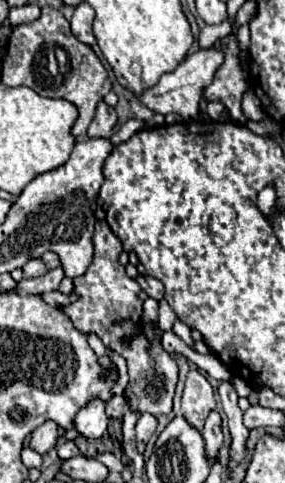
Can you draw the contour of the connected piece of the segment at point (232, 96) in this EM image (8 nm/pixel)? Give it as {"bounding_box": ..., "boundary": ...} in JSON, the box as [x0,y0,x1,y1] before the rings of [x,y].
{"bounding_box":[205,36,247,124],"boundary":[[[225,36],[223,40],[219,40],[217,44],[221,44],[225,48],[225,64],[217,70],[217,76],[213,78],[213,84],[209,88],[205,88],[205,98],[207,100],[219,100],[225,104],[227,112],[231,114],[231,120],[237,124],[247,124],[243,112],[241,112],[241,98],[245,94],[247,86],[247,78],[239,66],[239,46],[235,36]]]}

